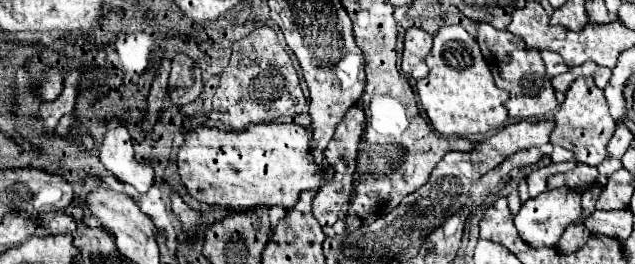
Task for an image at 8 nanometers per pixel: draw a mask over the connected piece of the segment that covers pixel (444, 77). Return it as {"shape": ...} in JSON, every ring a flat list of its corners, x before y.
{"shape":[[443,26,433,36,433,48,427,56,429,74,417,80,417,94,433,128,441,136,487,136,501,130,507,122,503,102,507,92,495,86,493,74,477,46,477,40,461,26]]}

